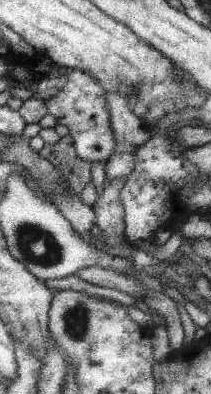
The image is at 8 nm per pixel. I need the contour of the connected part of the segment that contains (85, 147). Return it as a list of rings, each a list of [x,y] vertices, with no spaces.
[[[58,67],[58,76],[44,77],[34,73],[36,83],[30,90],[36,100],[42,100],[47,113],[68,129],[75,153],[82,161],[106,161],[115,150],[115,133],[108,123],[109,112],[104,109],[107,90],[99,81],[84,71],[68,67]]]

